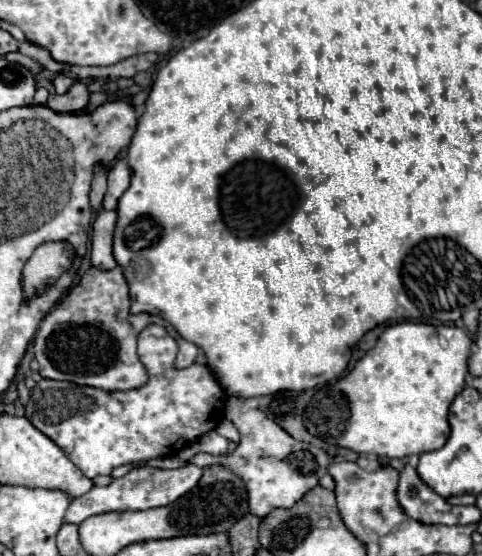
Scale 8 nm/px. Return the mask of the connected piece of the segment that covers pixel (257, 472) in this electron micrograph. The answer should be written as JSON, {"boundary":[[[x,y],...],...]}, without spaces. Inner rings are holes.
{"boundary":[[[228,396],[226,418],[240,432],[238,448],[232,454],[220,454],[220,456],[198,452],[190,462],[200,468],[220,464],[230,472],[234,472],[236,476],[240,476],[248,490],[248,504],[252,514],[264,518],[276,508],[292,508],[310,488],[318,486],[318,480],[328,472],[330,456],[324,450],[292,438],[262,410],[258,408],[244,410],[244,398]]]}

